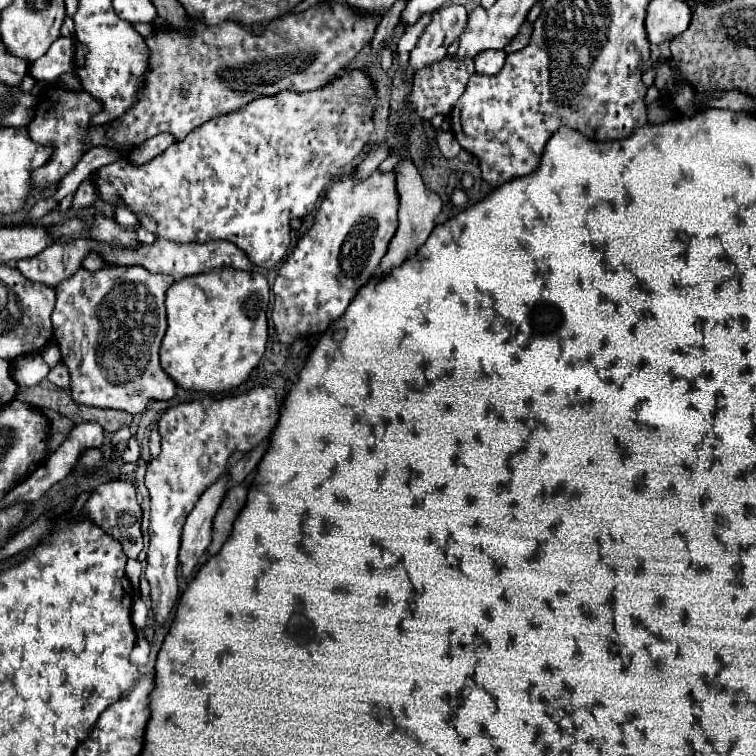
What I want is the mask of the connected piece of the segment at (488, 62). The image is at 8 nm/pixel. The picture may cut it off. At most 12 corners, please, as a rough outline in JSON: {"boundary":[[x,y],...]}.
{"boundary":[[486,50],[476,56],[478,74],[498,74],[504,66],[504,50]]}

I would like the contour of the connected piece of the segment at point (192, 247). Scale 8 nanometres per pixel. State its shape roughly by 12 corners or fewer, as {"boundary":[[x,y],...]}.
{"boundary":[[158,238],[118,248],[118,266],[140,264],[176,280],[222,266],[256,270],[236,244]]}

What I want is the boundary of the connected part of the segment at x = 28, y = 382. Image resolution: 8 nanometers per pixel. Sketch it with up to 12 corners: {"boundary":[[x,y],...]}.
{"boundary":[[40,352],[12,360],[12,378],[20,386],[40,384],[50,368]]}

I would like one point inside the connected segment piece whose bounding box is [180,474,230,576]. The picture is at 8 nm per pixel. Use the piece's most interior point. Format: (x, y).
(197, 533)

